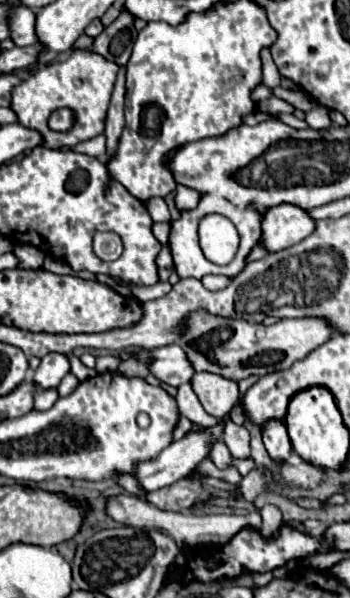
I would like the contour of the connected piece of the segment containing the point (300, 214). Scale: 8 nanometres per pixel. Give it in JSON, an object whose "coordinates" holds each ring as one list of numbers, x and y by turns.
{"coordinates":[[276,205,264,213,260,245,268,253,288,249,314,231,314,221,296,205]]}

